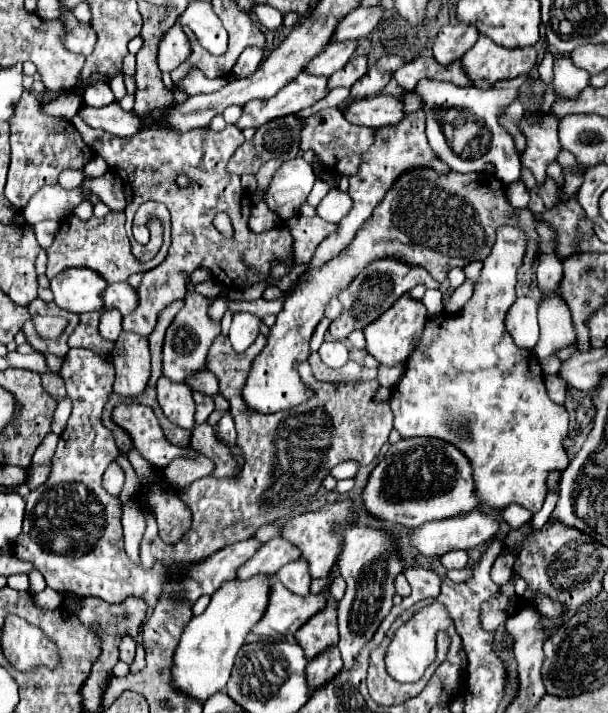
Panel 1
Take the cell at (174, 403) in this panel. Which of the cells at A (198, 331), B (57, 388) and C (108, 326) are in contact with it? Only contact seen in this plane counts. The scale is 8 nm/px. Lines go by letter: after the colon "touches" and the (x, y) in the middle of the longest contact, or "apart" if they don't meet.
A: touches (172, 380)
B: apart
C: apart

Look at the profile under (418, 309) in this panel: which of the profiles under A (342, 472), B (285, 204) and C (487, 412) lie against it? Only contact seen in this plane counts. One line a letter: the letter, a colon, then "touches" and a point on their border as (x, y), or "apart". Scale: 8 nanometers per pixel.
A: apart
B: apart
C: touches (419, 341)

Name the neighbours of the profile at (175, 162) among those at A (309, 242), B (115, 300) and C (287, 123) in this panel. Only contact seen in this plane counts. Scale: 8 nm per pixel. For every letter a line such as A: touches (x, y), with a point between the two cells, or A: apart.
A: touches (292, 240)
B: touches (135, 307)
C: touches (230, 159)

